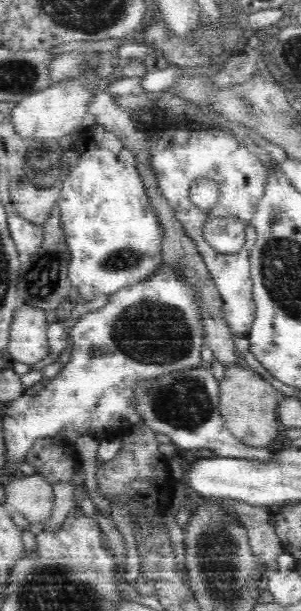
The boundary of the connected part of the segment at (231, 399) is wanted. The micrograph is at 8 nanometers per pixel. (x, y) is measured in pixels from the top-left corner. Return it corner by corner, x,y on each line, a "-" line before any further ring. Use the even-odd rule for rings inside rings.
229,368
221,382
220,413
228,431
248,447
267,447
269,440
281,438
282,427
277,426
277,390
257,376
253,370

